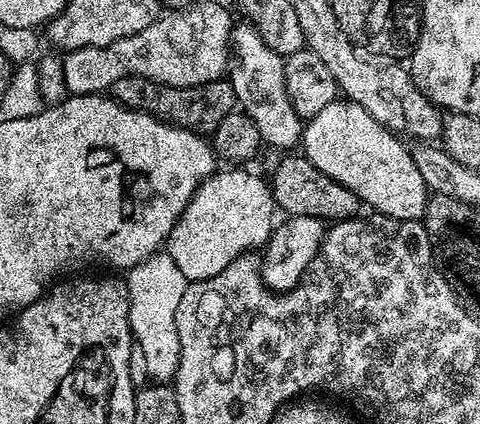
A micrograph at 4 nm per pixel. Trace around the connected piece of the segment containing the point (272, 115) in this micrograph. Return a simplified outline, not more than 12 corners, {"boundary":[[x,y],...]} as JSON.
{"boundary":[[249,22],[232,28],[237,107],[263,145],[299,147],[286,61]]}

